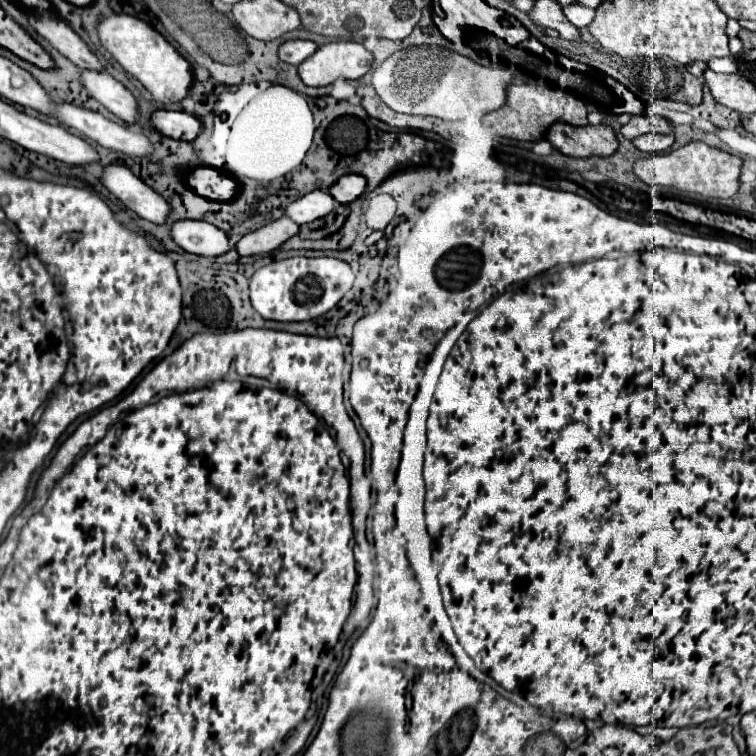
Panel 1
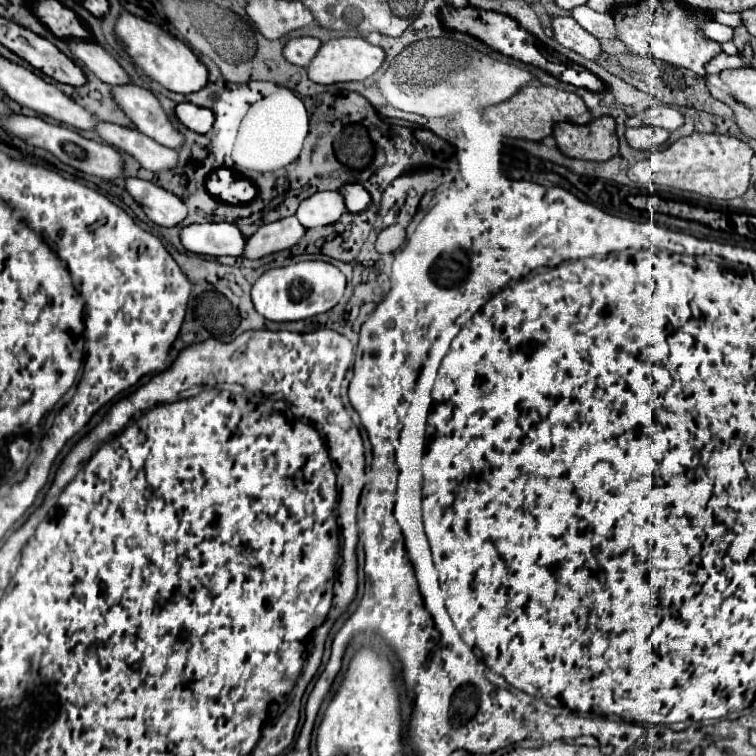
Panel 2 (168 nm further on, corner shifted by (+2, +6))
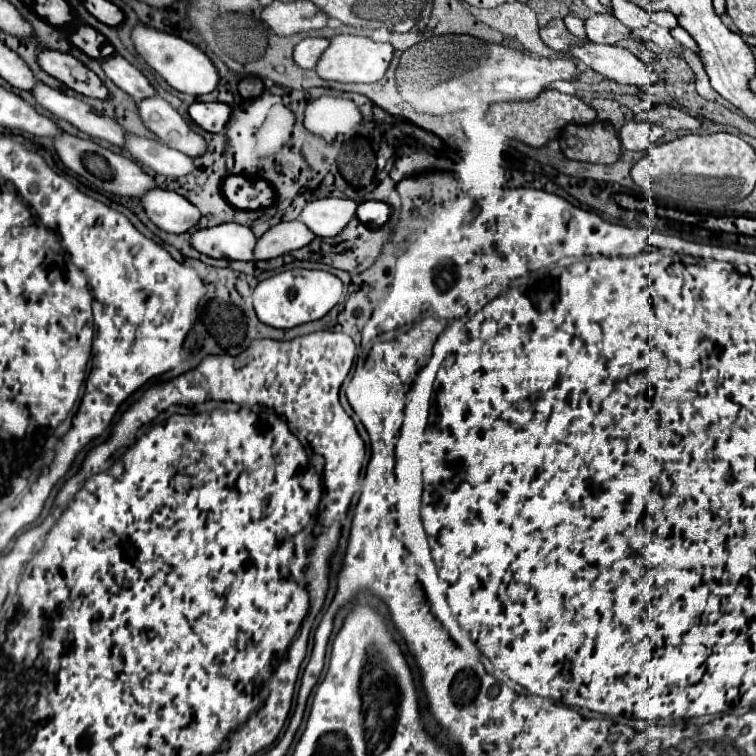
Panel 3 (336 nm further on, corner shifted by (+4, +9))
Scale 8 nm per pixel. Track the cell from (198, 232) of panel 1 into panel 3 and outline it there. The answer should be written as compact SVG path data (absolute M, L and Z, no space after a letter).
M220 224L212 228L196 230L190 236L190 244L206 256L230 258L230 260L252 260L256 236L242 224Z

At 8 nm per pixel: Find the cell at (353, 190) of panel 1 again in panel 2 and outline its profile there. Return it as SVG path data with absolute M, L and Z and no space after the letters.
M350 183L350 185L344 185L340 189L344 201L346 201L346 207L350 213L362 213L366 211L370 205L372 205L372 199L370 199L370 193L360 187L358 183Z

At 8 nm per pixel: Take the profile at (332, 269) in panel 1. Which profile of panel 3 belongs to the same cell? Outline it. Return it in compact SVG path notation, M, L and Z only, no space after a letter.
M292 268L258 282L258 286L254 288L254 310L260 322L268 326L292 328L322 318L338 304L340 296L342 296L342 282L338 276L324 270Z

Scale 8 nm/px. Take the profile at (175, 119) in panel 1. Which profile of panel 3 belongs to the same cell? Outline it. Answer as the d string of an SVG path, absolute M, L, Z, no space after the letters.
M194 102L188 108L188 114L200 128L208 132L224 132L224 126L230 118L230 106L222 102L212 102L212 104Z

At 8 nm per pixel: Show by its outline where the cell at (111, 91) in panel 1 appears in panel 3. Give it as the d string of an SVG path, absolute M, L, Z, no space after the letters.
M150 96L138 102L138 114L144 126L166 146L184 152L186 156L200 156L206 144L190 130L184 118L160 96Z

